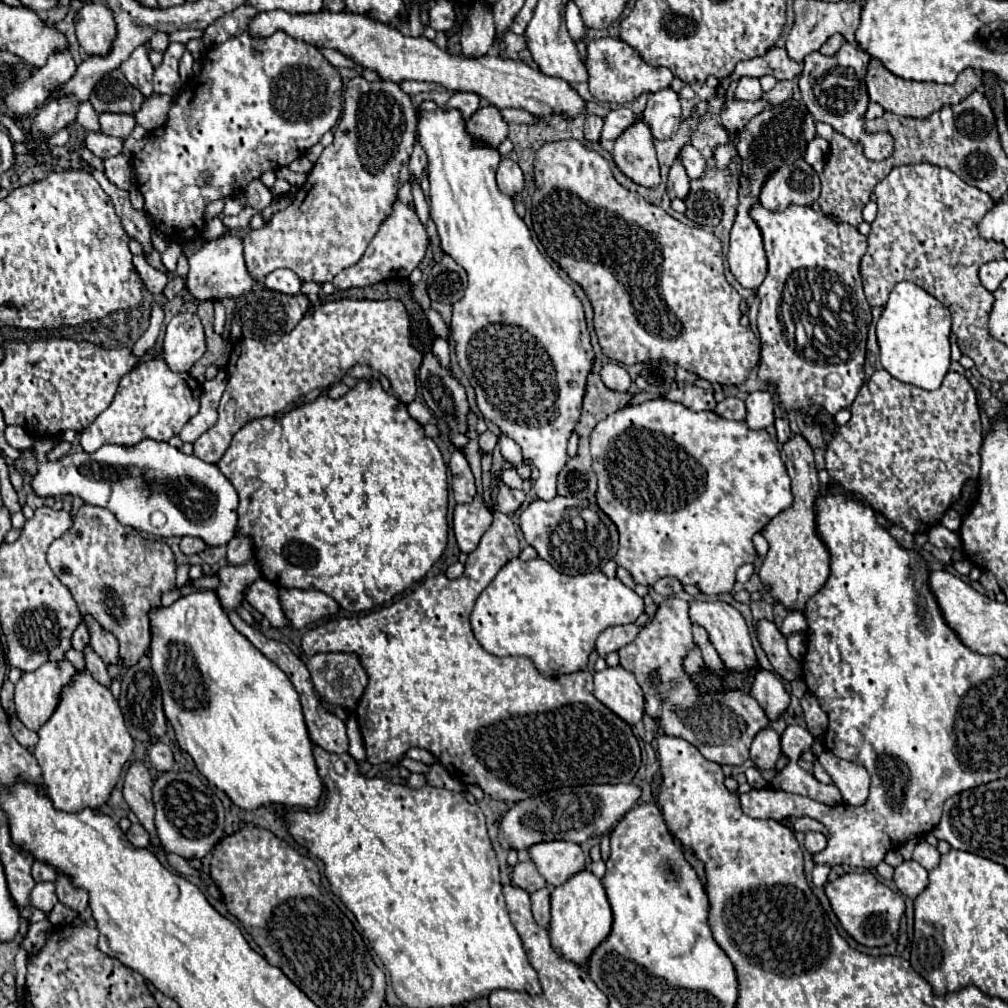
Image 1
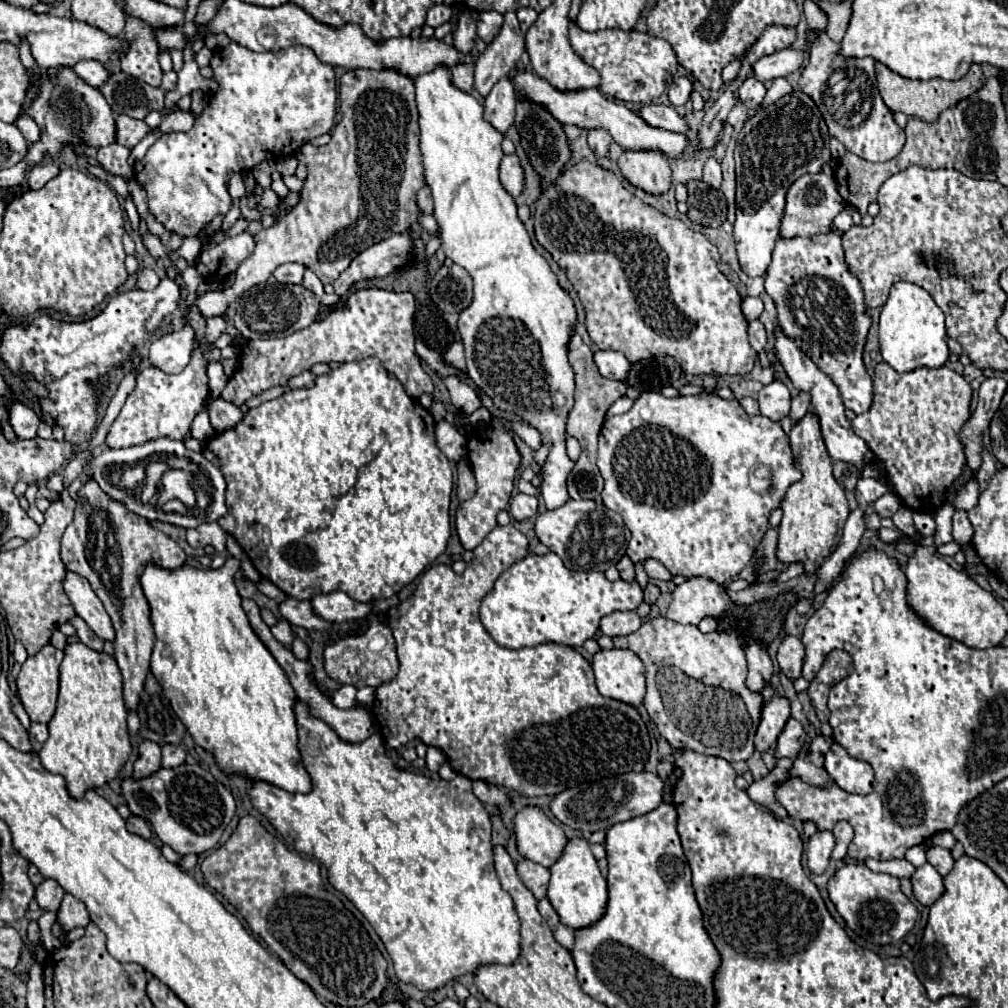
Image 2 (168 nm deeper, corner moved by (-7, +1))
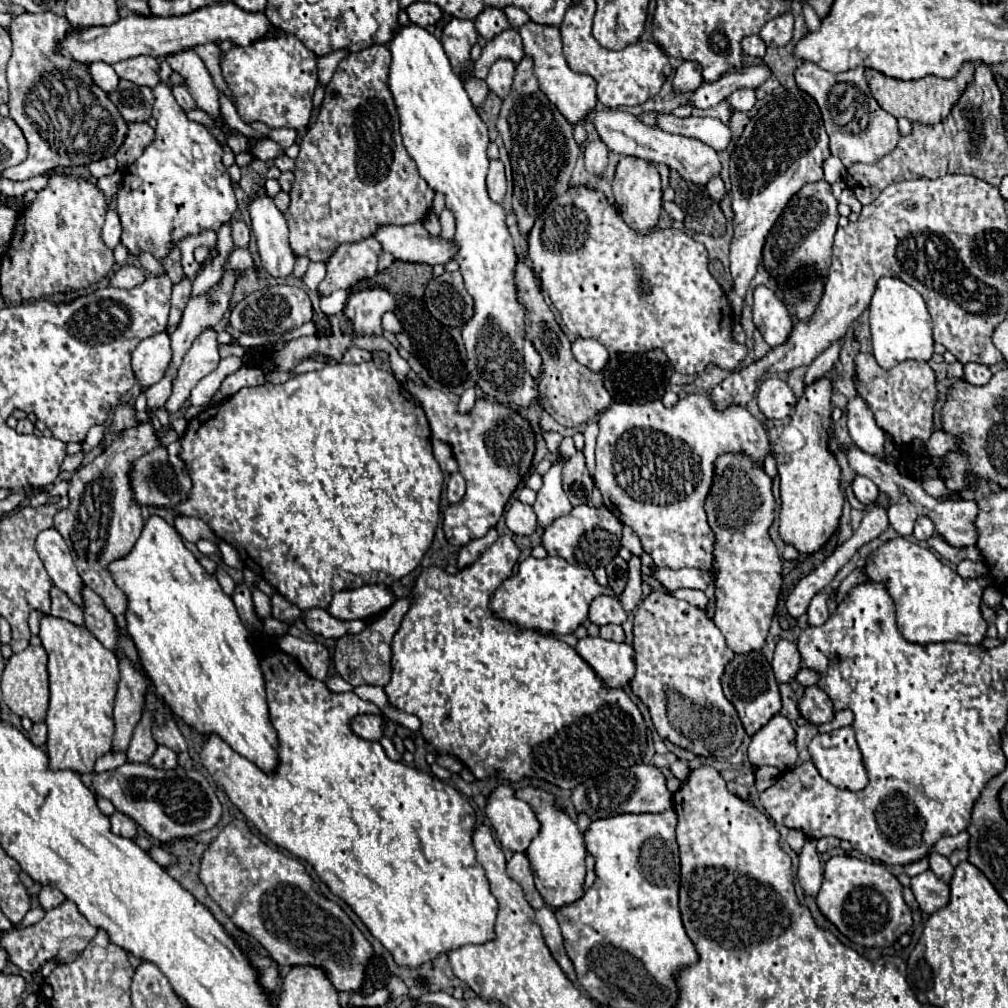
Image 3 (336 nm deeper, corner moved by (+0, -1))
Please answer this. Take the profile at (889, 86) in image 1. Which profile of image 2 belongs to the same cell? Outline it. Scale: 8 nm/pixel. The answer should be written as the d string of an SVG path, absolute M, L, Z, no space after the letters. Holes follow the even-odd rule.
M876 63L876 79L878 79L878 91L880 91L884 103L888 105L890 111L902 111L902 113L914 115L914 117L918 117L922 121L936 121L938 115L944 109L954 107L958 101L970 97L984 83L984 75L982 75L982 67L980 65L972 65L970 71L962 79L958 79L958 81L944 81L944 79L912 81L912 79L900 77L898 73L890 71L886 65Z

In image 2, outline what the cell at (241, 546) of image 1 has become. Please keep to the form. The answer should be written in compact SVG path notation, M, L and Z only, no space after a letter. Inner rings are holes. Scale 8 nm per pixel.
M228 557L220 569L192 569L188 565L166 571L148 565L142 575L142 589L152 609L156 647L152 651L152 673L160 681L174 713L186 725L194 743L214 753L214 761L226 775L242 775L248 781L266 781L290 793L308 793L310 775L298 751L298 725L294 717L296 693L266 645L252 631L240 605L234 573L242 567L236 557ZM162 643L168 657L162 657Z

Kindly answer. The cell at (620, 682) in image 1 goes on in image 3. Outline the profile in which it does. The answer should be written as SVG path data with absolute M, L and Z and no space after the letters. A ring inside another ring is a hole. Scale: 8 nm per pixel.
M587 635L577 641L575 651L595 669L607 687L625 687L635 675L635 651L627 643Z

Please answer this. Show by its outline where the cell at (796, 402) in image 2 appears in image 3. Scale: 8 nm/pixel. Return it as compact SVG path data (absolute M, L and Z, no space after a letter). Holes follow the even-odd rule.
M841 337L839 341L835 341L833 345L829 345L829 347L809 365L809 371L807 371L807 375L805 375L805 385L813 383L815 379L827 375L827 373L833 369L833 365L835 365L837 359L839 359L839 351L841 351L843 341L845 341L845 339Z

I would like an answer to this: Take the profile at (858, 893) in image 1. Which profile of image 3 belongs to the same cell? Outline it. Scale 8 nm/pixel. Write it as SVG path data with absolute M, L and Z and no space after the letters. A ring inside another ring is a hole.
M835 855L825 863L821 891L815 897L819 911L853 943L889 947L913 925L911 909L903 901L903 885L881 863L851 855Z

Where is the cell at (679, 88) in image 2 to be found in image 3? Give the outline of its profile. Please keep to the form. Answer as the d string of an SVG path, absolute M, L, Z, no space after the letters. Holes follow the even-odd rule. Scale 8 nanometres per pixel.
M685 61L685 63L677 69L677 75L675 75L675 79L673 79L673 85L675 85L681 93L691 93L691 91L695 91L701 83L703 83L701 67L699 67L699 63L695 63L695 61Z

